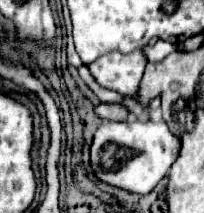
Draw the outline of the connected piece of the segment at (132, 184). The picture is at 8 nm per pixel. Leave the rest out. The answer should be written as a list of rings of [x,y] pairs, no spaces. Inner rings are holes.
[[[132,121],[132,123],[102,123],[92,139],[90,167],[98,181],[124,189],[128,193],[148,195],[160,179],[166,177],[178,159],[180,139],[176,139],[164,121]]]

